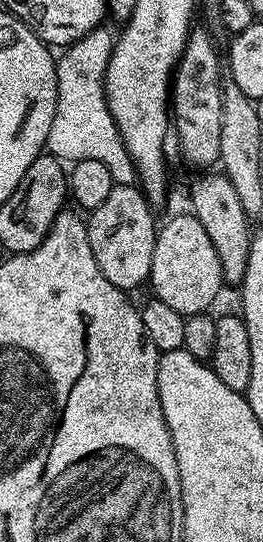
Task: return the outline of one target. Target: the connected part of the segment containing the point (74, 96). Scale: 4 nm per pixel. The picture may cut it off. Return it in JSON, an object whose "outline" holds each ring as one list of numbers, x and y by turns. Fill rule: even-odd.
{"outline":[[102,25,88,31,60,52,57,64,57,104,51,121,51,133,47,144,48,154,62,160,100,161,107,165,114,184,138,182,137,170,123,145,123,137,115,125,105,100,105,70,113,52,114,32]]}

